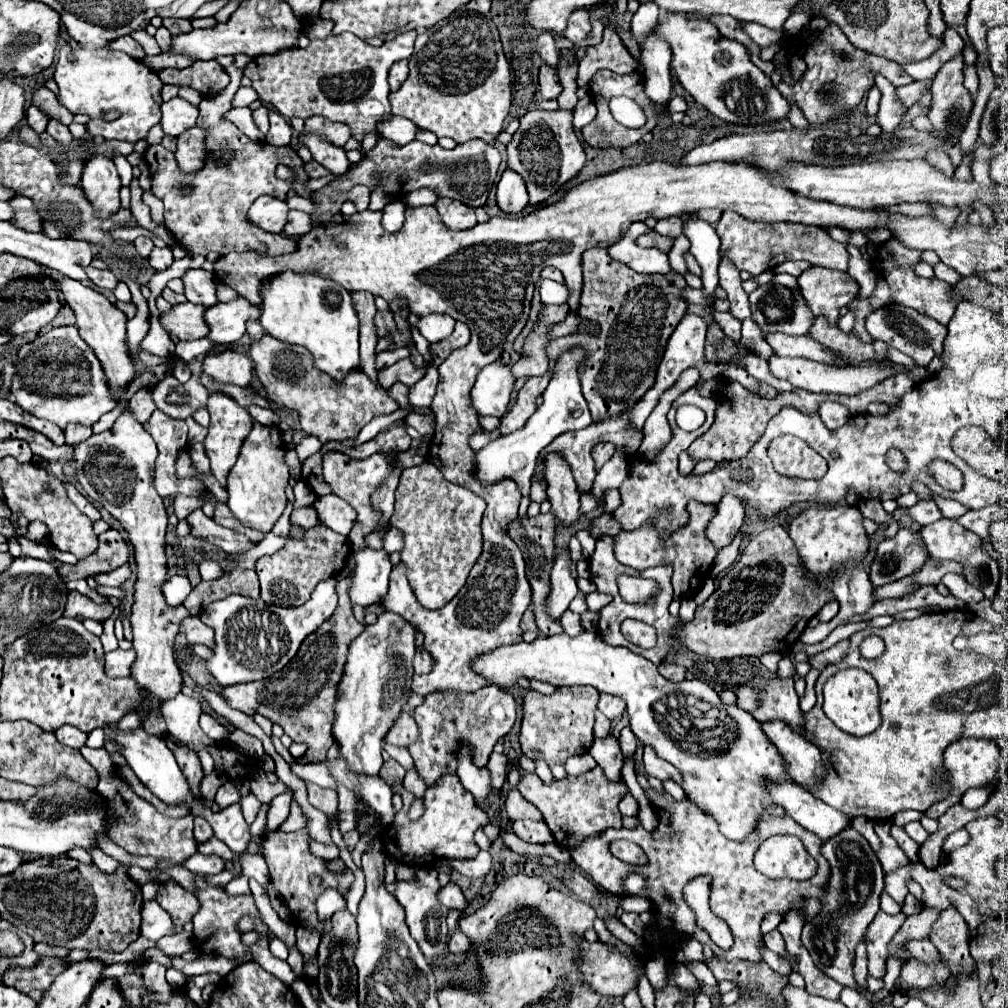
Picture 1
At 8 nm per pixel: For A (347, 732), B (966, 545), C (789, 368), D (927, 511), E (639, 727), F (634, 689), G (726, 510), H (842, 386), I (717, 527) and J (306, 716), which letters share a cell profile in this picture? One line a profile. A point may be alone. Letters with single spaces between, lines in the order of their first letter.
A
B
C H
D
E F
G I
J

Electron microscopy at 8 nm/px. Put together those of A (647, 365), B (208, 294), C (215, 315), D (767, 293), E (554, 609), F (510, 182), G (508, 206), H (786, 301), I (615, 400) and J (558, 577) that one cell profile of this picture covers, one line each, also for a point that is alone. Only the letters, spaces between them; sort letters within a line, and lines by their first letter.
A I
B
C
D H
E J
F G

